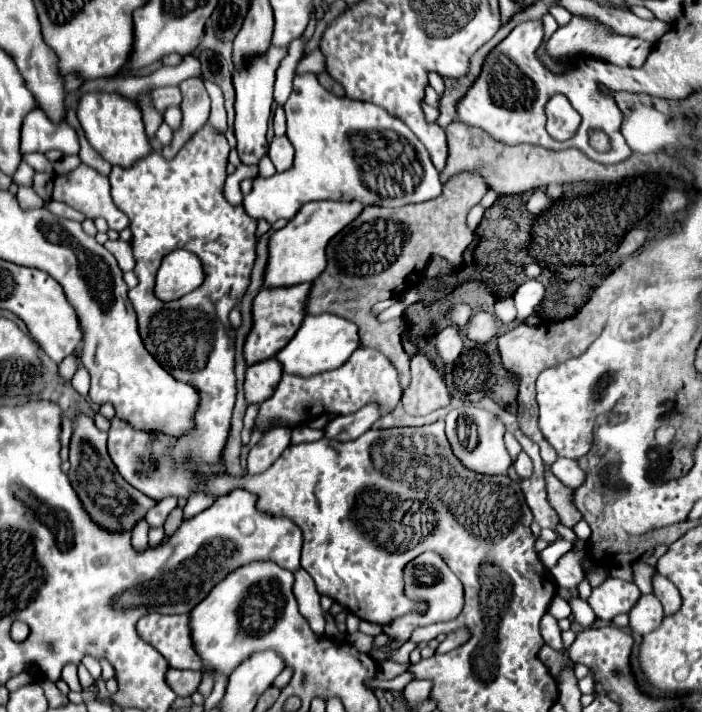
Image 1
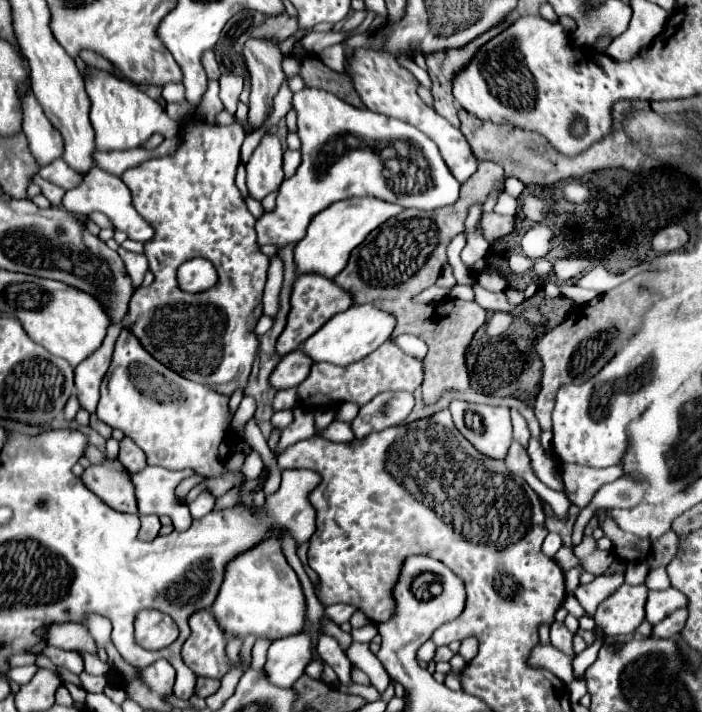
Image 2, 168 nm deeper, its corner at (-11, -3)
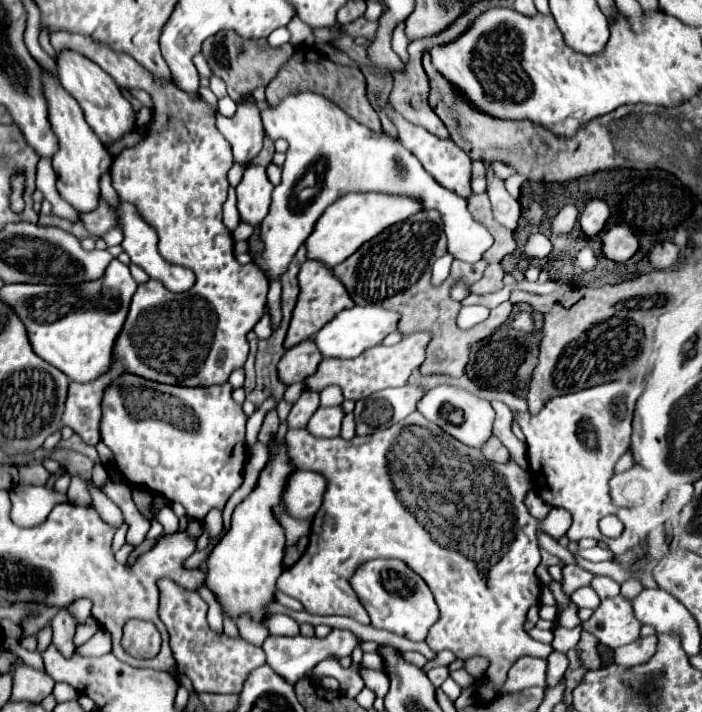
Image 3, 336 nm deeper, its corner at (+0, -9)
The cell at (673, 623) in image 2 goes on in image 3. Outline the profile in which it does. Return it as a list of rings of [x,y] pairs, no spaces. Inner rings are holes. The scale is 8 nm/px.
[[[650,635],[650,637],[642,637],[638,641],[632,641],[628,645],[622,645],[616,649],[614,653],[614,661],[624,665],[624,667],[632,667],[632,665],[640,665],[644,661],[648,661],[648,657],[652,657],[652,653],[658,647],[658,635]]]

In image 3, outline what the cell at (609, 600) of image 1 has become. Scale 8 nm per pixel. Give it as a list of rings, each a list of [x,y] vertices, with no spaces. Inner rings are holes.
[[[624,595],[604,599],[592,617],[582,625],[584,631],[592,633],[602,645],[612,649],[636,641],[640,627],[642,625],[636,621],[632,611],[632,601]]]

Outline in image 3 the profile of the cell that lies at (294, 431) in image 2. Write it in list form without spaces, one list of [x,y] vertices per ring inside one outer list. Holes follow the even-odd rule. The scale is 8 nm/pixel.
[[[304,389],[288,415],[288,429],[304,429],[316,409],[318,409],[318,393]]]

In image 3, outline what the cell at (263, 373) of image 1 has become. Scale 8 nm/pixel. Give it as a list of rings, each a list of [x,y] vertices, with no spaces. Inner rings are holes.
[[[302,341],[296,347],[288,349],[284,353],[284,357],[278,363],[278,379],[284,385],[292,385],[292,383],[300,383],[304,381],[308,375],[312,375],[318,367],[318,363],[322,361],[320,351],[316,349],[316,345],[312,345],[312,341]]]

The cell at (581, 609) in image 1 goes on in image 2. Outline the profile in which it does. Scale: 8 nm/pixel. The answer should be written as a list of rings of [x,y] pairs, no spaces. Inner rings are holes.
[[[599,635],[591,647],[587,647],[581,655],[577,655],[577,657],[573,659],[573,677],[575,677],[575,679],[583,679],[585,669],[597,659],[597,653],[599,653],[601,645],[603,645],[603,637]]]

